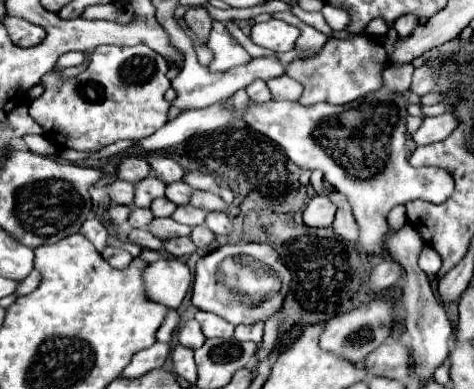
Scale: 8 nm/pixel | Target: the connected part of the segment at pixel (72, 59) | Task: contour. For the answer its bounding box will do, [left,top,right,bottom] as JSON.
[57,53,85,69]

